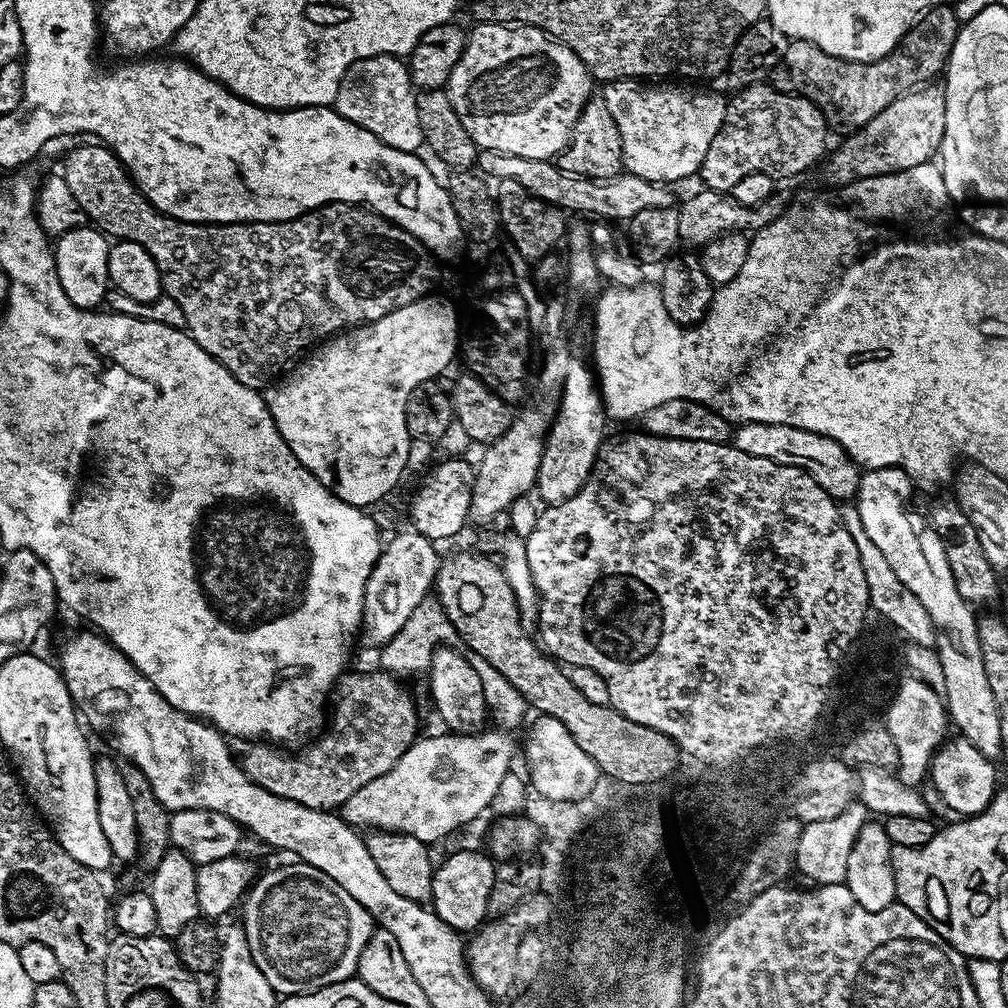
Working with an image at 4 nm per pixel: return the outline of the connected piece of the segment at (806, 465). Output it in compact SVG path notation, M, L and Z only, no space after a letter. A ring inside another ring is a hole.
M740 424L734 432L734 446L746 454L770 458L770 462L809 472L818 482L818 486L822 486L822 490L826 490L826 494L830 494L837 502L851 501L860 489L860 465L854 463L846 450L842 450L842 446L829 436L781 424Z

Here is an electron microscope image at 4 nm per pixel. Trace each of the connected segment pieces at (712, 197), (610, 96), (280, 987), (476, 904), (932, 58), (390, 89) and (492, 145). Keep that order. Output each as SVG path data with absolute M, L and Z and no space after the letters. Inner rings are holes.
M710 188L699 191L678 208L680 244L692 250L703 248L705 244L722 234L730 234L731 232L758 233L766 226L770 226L770 222L778 222L778 218L784 215L790 207L787 194L780 192L780 190L773 191L770 199L758 206L742 206L742 202L735 200L727 192L715 192Z
M610 80L603 85L604 92L602 98L606 102L606 106L610 109L610 115L614 117L614 122L618 125L618 134L622 134L622 154L624 155L624 168L629 173L638 178L646 178L653 180L656 184L665 186L671 185L671 180L684 180L687 176L695 177L700 171L703 159L706 157L707 150L710 149L710 144L718 134L719 128L722 126L723 116L726 114L726 100L723 96L715 96L712 92L703 92L703 87L700 86L684 86L688 88L651 88L651 83L641 82L639 80Z
M291 863L280 864L269 872L261 871L242 900L242 927L249 942L250 953L274 992L281 997L301 996L353 979L360 966L362 950L368 945L368 939L374 931L371 914L357 900L350 898L350 894L342 890L334 878L322 874L322 870L309 864Z
M452 852L444 861L439 861L438 867L432 874L432 898L430 907L432 911L446 922L446 926L456 929L461 934L472 934L485 923L488 916L488 903L490 902L490 886L494 886L496 864L491 855L483 856L480 852Z
M942 2L923 13L908 33L897 42L894 50L890 50L890 54L865 64L857 60L843 60L826 54L826 50L814 46L814 42L789 39L786 54L782 54L782 62L774 66L770 83L780 92L795 93L808 99L824 115L825 122L833 133L851 134L857 132L862 126L866 126L870 118L882 114L882 110L886 110L886 106L890 106L890 102L894 102L899 96L905 96L912 89L935 81L932 79L936 75L937 79L948 67L948 59L954 51L954 42L960 33L960 25L961 22L955 14L953 5Z
M371 56L356 60L346 70L340 80L336 95L335 110L342 118L362 126L362 130L370 130L374 138L386 142L386 146L394 146L394 150L419 153L425 147L422 134L422 122L418 122L418 92L412 86L408 73L408 65L398 56Z
M477 23L475 27L476 29L473 32L469 31L467 33L468 41L464 47L462 58L458 58L458 62L454 66L446 85L446 91L452 103L454 114L458 114L458 122L462 122L462 126L466 126L466 134L470 134L470 138L475 142L477 149L485 152L502 153L504 156L522 157L527 160L553 161L567 148L572 139L572 130L577 124L581 110L584 109L585 102L591 99L593 95L592 84L594 85L594 78L591 72L588 71L585 64L572 50L552 39L540 28L526 27L524 25L482 23Z

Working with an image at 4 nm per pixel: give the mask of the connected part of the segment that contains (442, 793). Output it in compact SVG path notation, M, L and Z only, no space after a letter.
M488 731L421 735L392 770L350 796L342 807L344 821L357 830L401 832L432 846L435 840L487 813L502 778L510 774L513 738L507 731Z

